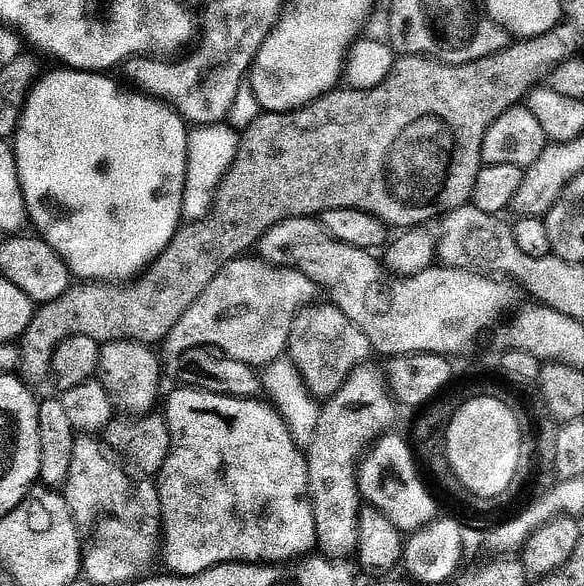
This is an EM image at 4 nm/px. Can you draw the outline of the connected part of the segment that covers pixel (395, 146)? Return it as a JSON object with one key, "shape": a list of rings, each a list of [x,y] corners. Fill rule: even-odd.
{"shape":[[[554,37],[518,40],[500,54],[463,66],[445,66],[429,58],[402,56],[395,61],[384,84],[376,88],[335,88],[309,106],[288,114],[260,113],[248,129],[241,131],[235,160],[214,194],[212,209],[202,221],[183,225],[166,251],[146,267],[137,281],[111,288],[78,284],[64,292],[64,296],[41,303],[35,309],[32,324],[28,324],[20,339],[17,369],[22,370],[21,377],[30,384],[41,378],[49,379],[56,348],[64,340],[81,334],[99,344],[138,342],[154,348],[157,342],[165,343],[180,316],[200,300],[214,277],[235,258],[249,255],[258,241],[284,220],[314,218],[325,210],[348,208],[368,212],[388,228],[411,228],[471,205],[476,176],[483,168],[482,141],[488,128],[506,110],[519,105],[540,77],[543,79],[567,61],[565,44]]]}

